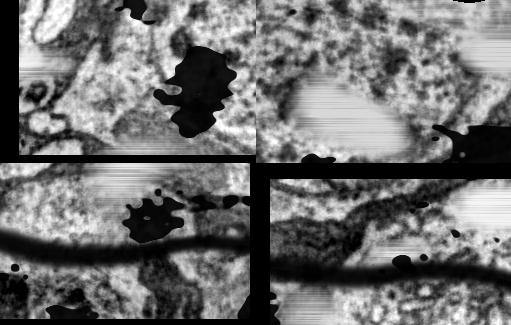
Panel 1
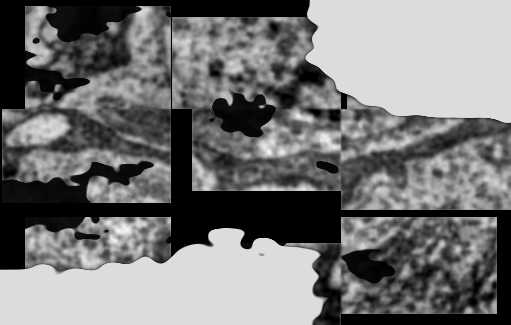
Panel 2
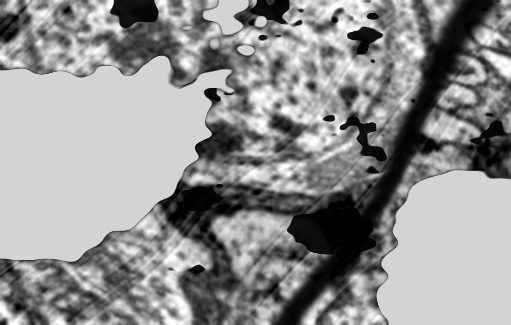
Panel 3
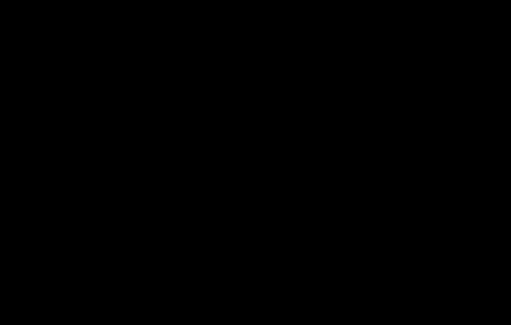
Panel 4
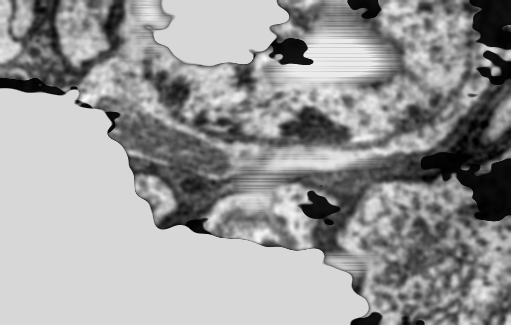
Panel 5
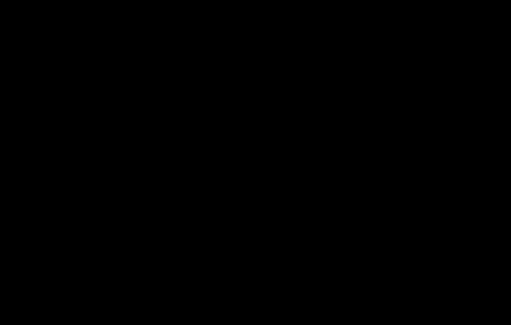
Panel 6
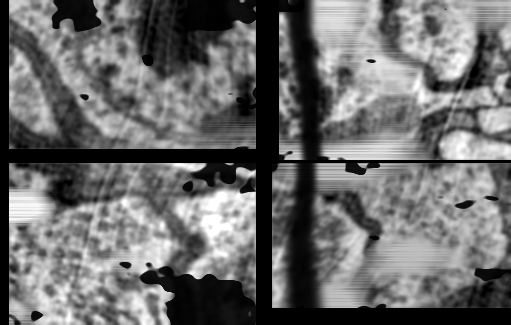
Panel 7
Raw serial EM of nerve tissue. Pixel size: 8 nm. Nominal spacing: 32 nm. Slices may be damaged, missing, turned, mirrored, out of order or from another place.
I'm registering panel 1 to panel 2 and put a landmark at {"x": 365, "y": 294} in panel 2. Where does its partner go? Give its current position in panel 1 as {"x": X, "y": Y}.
{"x": 397, "y": 295}

